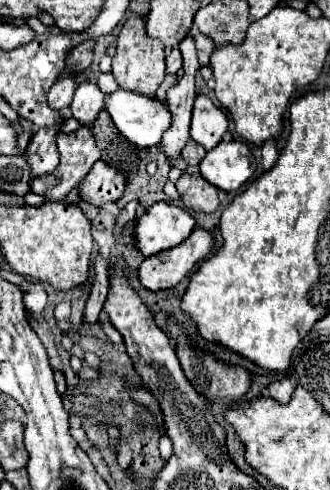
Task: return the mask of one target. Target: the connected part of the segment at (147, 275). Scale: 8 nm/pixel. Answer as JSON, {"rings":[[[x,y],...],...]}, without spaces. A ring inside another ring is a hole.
{"rings":[[[195,228],[191,236],[171,250],[145,258],[139,266],[139,280],[149,290],[177,286],[197,262],[205,260],[215,248],[215,238],[205,228]]]}

